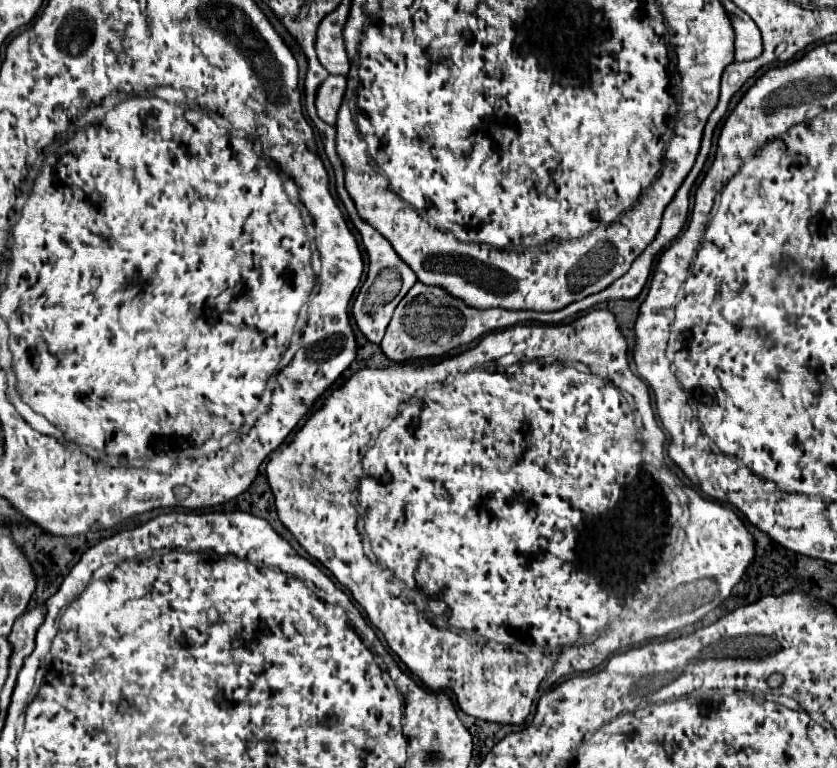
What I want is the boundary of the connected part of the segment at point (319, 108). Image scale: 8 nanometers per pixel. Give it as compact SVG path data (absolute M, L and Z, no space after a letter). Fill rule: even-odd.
M328 76L318 86L316 112L330 126L334 126L334 122L336 122L336 114L338 114L344 90L346 90L346 76Z

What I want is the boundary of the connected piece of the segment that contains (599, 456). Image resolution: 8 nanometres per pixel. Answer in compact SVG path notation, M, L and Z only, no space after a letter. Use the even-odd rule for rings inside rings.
M592 310L592 312L588 312L588 314L584 314L584 316L580 316L580 318L578 318L578 320L574 320L574 322L570 322L570 324L558 324L558 326L522 326L522 324L518 324L518 326L514 326L514 328L506 328L506 330L500 330L500 332L492 332L492 334L488 334L488 336L484 336L484 338L482 338L482 340L480 340L480 342L478 342L478 344L476 344L476 346L474 346L474 348L472 348L472 350L468 350L468 352L464 352L464 354L462 354L462 353L460 353L460 354L458 354L458 355L455 355L455 356L452 356L452 357L449 357L449 358L447 358L447 359L446 359L446 358L444 358L444 359L443 359L443 360L442 360L442 359L441 359L441 360L439 360L439 361L438 361L438 362L437 362L437 361L436 361L436 362L427 362L427 363L426 363L426 362L421 362L421 363L419 363L419 364L418 364L418 363L417 363L417 362L409 362L409 363L408 363L408 362L405 362L405 363L402 363L402 366L400 366L400 364L396 364L396 366L390 366L390 368L362 368L362 370L360 370L360 372L356 372L356 374L354 374L354 376L352 376L352 378L350 378L350 380L348 380L348 382L346 382L346 384L342 384L342 386L340 386L340 388L336 388L336 390L334 390L334 392L332 392L332 394L330 394L330 396L328 396L328 398L326 398L326 402L324 402L324 406L322 406L322 408L320 408L320 410L318 410L318 412L314 412L314 414L312 414L312 416L310 416L310 418L308 418L308 422L306 422L306 424L304 424L304 426L302 426L302 428L300 428L300 430L298 430L298 432L296 432L296 438L294 438L294 442L292 442L292 444L290 444L290 446L284 446L284 448L280 448L280 450L278 450L278 452L274 452L274 454L272 454L272 456L270 456L270 460L268 460L268 464L266 464L266 478L268 478L268 486L270 486L270 490L272 490L272 494L274 494L274 502L276 502L276 512L278 512L278 518L280 518L280 520L282 520L282 524L284 524L284 526L286 526L286 528L288 528L288 530L290 530L290 532L292 532L292 534L294 534L294 536L296 536L296 540L298 540L298 542L300 542L300 544L302 544L302 546L304 546L304 550L306 550L306 552L308 552L308 554L310 554L310 556L312 556L312 558L316 558L316 560L318 560L318 562L320 562L320 564L322 564L322 566L324 566L324 568L328 568L328 570L330 570L330 572L332 572L332 574L334 574L334 578L336 578L336 580L338 580L338 582L340 582L340 584L342 584L342 586L346 586L346 588L348 588L348 590L350 590L350 594L352 594L352 596L354 596L354 600L356 600L356 602L358 602L358 604L360 604L360 606L362 606L362 608L364 608L364 612L366 612L366 616L368 616L368 620L370 620L370 624L372 624L372 626L376 626L376 628L378 628L378 630L380 630L380 632L382 632L382 636L384 636L384 638L386 638L386 642L388 642L388 646L390 646L390 650L392 650L392 652L394 652L394 654L398 654L398 658L400 658L400 660L402 660L402 662L404 662L404 664L406 664L406 668L408 668L408 670L410 670L410 672L412 672L412 674L416 674L416 676L418 676L418 678L420 678L420 680L422 680L422 682L424 682L424 684L426 684L426 686L428 686L428 688L430 688L430 690L432 690L432 692L446 692L446 690L450 690L450 692L452 692L452 694L454 694L454 696L456 696L456 702L458 702L458 706L460 706L460 708L462 708L462 710L464 710L464 712L466 712L466 714L470 714L470 716L474 716L474 718L480 718L480 720L488 720L488 722L498 722L498 724L514 724L514 725L521 725L521 724L522 724L522 722L524 722L524 720L526 720L526 716L528 716L528 714L530 714L530 706L532 706L532 702L534 702L534 700L536 700L536 698L538 698L538 694L540 694L540 692L542 692L542 684L556 684L556 682L558 682L558 680L560 680L560 678L566 678L566 676L570 676L570 674L574 674L574 672L590 672L590 670L594 670L594 668L598 668L598 666L600 666L600 664L602 664L602 662L604 662L604 660L606 660L606 658L608 658L608 656L610 656L610 654L612 654L612 652L616 652L616 650L622 650L622 648L628 648L628 646L636 646L636 644L642 644L642 642L648 642L648 640L654 640L654 638L662 638L662 636L666 636L666 634L670 634L670 632L672 632L672 630L680 630L680 628L684 628L684 626L688 626L688 624L694 624L694 622L698 622L698 620L700 620L700 618L704 618L704 616L706 616L706 614L708 614L708 612L710 612L710 610L714 610L714 608L716 608L716 606L718 606L718 604L722 604L722 602L724 602L724 600L726 600L726 598L728 598L728 596L730 596L730 590L732 590L732 588L734 588L734 586L736 586L736 584L738 584L738 580L740 580L740 578L742 578L742 574L744 574L744 572L746 572L746 568L748 568L748 564L750 564L750 562L752 562L752 558L754 558L754 542L752 542L752 538L750 538L750 534L748 534L748 530L746 530L746 526L744 526L744 524L742 524L742 520L740 520L740 518L738 518L738 516L736 516L736 512L734 512L734 510L726 510L726 508L724 508L724 506L720 506L720 504L718 504L718 502L714 502L714 500L710 500L710 498L706 498L706 496L700 496L700 494L698 494L698 492L696 492L696 490L692 490L692 488L686 488L686 492L688 492L688 508L690 508L690 522L688 522L688 525L687 525L687 526L686 526L686 528L685 528L685 529L683 529L683 533L684 533L684 540L682 540L682 539L681 539L681 540L679 540L679 539L678 539L678 540L674 540L674 542L673 542L673 540L669 540L669 541L668 541L668 542L667 542L667 543L666 543L666 544L665 544L665 546L664 546L664 538L666 538L666 536L668 536L668 535L669 535L669 534L671 534L671 530L670 530L670 522L672 522L672 520L670 520L670 514L668 514L668 506L666 506L666 500L664 500L664 496L663 496L663 494L662 494L662 492L660 492L660 490L658 490L658 486L656 486L656 484L654 484L654 482L652 482L652 478L650 478L650 476L648 476L648 474L646 474L646 472L647 472L647 466L646 466L646 463L652 463L652 461L664 461L664 460L665 460L665 457L664 457L664 456L665 456L665 455L666 455L666 451L665 451L665 443L664 443L664 442L665 442L665 440L666 440L666 436L665 436L665 433L664 433L664 432L662 432L662 430L660 430L660 426L658 426L658 422L656 422L656 418L654 418L654 412L652 412L652 404L650 404L650 396L648 396L648 386L646 386L646 384L644 384L644 382L642 382L642 380L640 380L640 378L638 378L638 376L634 376L634 374L632 374L632 370L630 370L630 364L628 364L628 354L626 354L626 352L628 352L628 348L626 348L626 338L624 338L624 336L622 336L622 332L620 332L620 330L618 330L618 324L616 324L616 318L614 318L614 314L612 314L612 312L608 312L608 310ZM506 354L514 354L514 356L516 356L516 358L518 358L518 360L520 360L520 358L528 358L528 360L532 360L532 362L526 362L526 360L524 360L524 362L514 362L514 364L512 364L512 366L500 366L500 364L496 364L496 362L494 362L494 360L498 360L498 358L500 358L500 356L506 356ZM540 358L554 358L554 360L556 360L556 362L562 362L562 364L550 364L550 362L546 362L546 360L540 360ZM572 362L582 362L582 364L586 364L586 366L588 366L588 368L590 368L590 372L592 372L592 374L588 374L588 368L586 368L586 366L582 366L582 368L580 368L580 366L578 366L578 368L568 368L568 366L564 366L564 364L572 364ZM430 372L434 372L434 380L428 380L428 374L430 374ZM433 386L434 386L434 388L432 388L432 390L428 390L428 392L426 392L426 394L424 394L424 396L422 396L422 398L420 398L420 400L414 400L414 398L415 398L415 397L416 397L416 393L417 393L417 392L424 392L424 391L426 391L426 388L430 388L430 387L433 387ZM362 454L364 454L364 460L362 460L362 468L364 468L364 476L362 476L362 478L360 478L360 476L358 476L358 470L356 470L356 466L358 466L358 464L360 464L360 456L362 456ZM628 488L632 488L632 502L624 502L624 510L620 510L620 508L618 508L618 506L620 506L620 502L622 502L622 500L624 500L624 496L626 496L626 490L628 490ZM360 512L362 512L362 516L364 516L364 530L366 530L366 534L368 534L368 538L370 538L370 540L372 540L372 548L374 548L374 554L376 554L376 558L378 558L378 560L380 560L380 564L378 564L378 562L374 562L374 560L370 560L370 558L368 558L368 556L366 556L366 554L364 554L364 550L362 550L362 536L360 536L360 532L358 532L358 528L356 528L356 524L358 524L358 516L360 516ZM352 558L354 558L354 582L352 582L352 578L348 578L348 574L352 574ZM380 566L382 566L382 568L390 568L390 570L392 570L392 572L394 572L394 576L396 576L396 578L398 578L398 580L402 580L402 582L376 582L376 574L380 574ZM634 568L640 568L640 570L642 570L642 572L640 572L640 574L642 574L642 576L640 576L640 578L634 578L634 576L632 576L632 574L634 574Z

